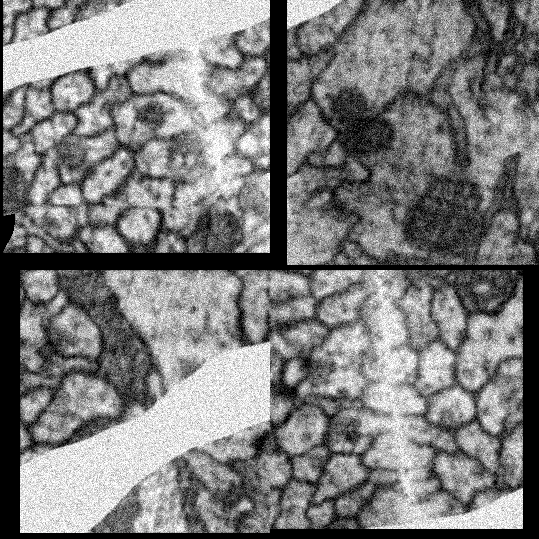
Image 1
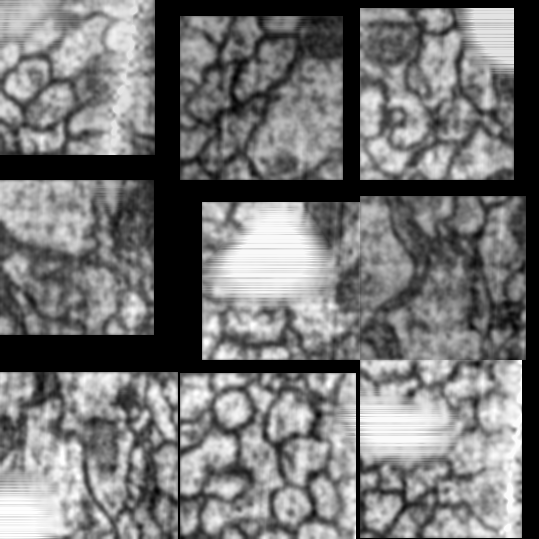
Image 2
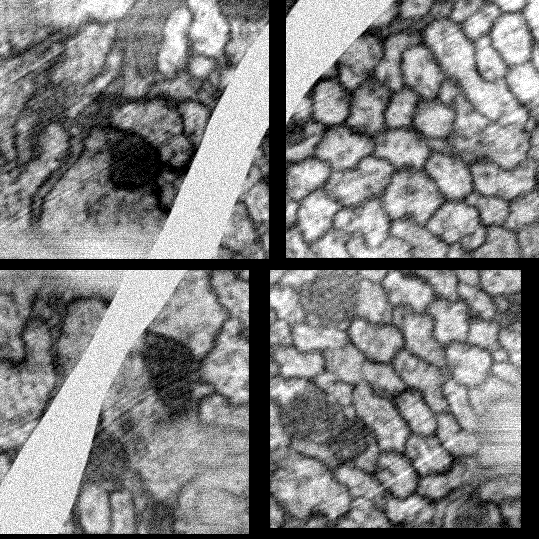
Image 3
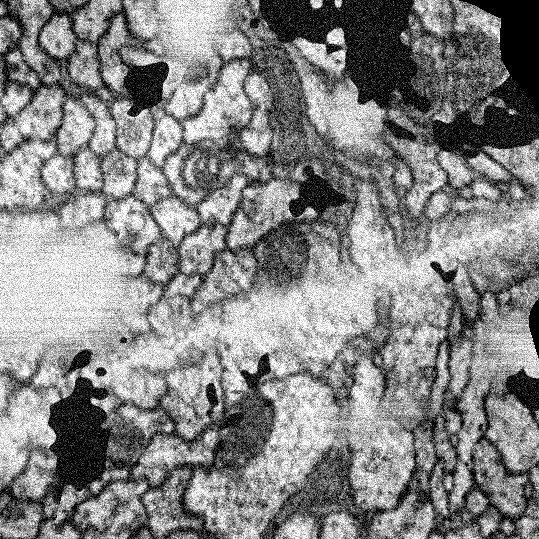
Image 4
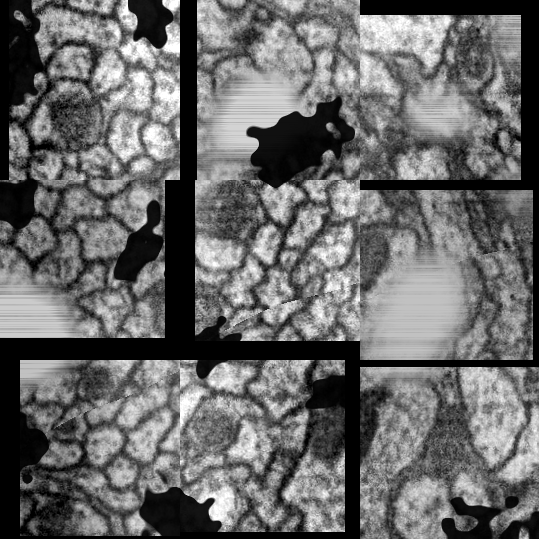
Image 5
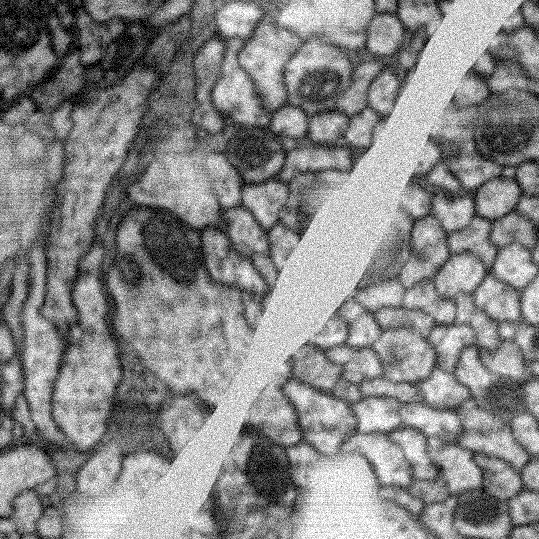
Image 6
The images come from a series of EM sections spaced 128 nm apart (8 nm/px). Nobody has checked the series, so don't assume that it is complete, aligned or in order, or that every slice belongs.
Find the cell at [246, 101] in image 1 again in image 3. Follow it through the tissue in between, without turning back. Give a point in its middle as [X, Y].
[277, 334]

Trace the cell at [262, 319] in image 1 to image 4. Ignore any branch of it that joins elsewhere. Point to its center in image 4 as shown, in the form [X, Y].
[427, 0]

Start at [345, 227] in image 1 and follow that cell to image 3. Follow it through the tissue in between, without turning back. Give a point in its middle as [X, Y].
[243, 474]

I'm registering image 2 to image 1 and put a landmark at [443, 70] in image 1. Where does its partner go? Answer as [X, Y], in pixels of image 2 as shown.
[384, 295]

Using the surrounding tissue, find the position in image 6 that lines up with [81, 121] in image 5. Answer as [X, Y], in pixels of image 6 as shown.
[504, 127]

